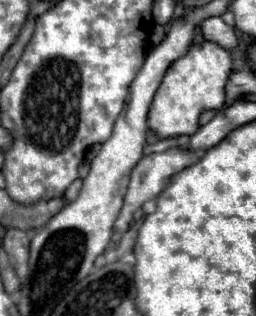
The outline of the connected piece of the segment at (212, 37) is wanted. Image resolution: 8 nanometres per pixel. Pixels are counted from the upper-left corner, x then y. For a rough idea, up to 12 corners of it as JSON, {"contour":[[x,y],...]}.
{"contour":[[222,18],[202,22],[202,34],[226,50],[238,46],[234,28]]}

